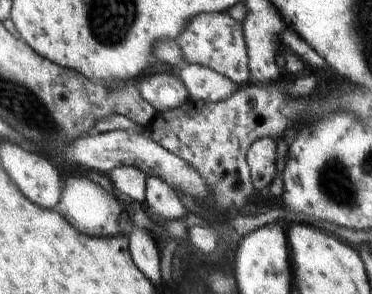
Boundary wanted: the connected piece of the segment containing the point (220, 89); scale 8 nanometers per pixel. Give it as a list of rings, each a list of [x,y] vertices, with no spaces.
[[[183,64],[180,81],[192,101],[216,103],[228,99],[240,88],[213,69],[194,64]]]

